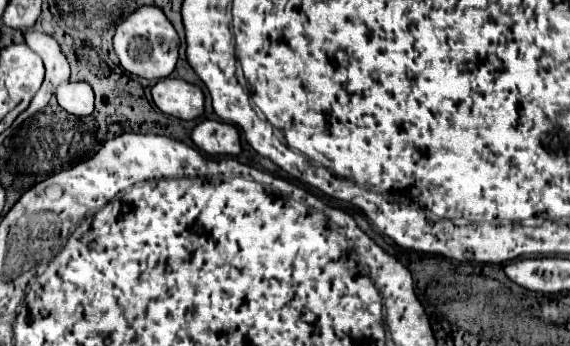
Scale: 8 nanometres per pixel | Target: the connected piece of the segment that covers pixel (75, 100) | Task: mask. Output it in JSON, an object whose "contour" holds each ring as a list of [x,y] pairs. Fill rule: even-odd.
{"contour":[[[66,82],[58,86],[58,104],[74,116],[88,116],[94,110],[94,92],[86,82]]]}

